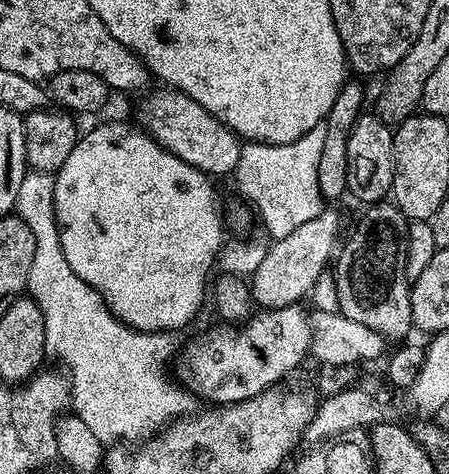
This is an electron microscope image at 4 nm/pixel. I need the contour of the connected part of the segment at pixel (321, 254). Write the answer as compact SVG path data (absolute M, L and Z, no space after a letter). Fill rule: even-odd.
M325 208L313 220L301 224L288 236L274 239L267 246L261 264L249 278L254 305L265 310L276 310L296 305L303 297L306 299L316 280L330 265L341 240L340 232L341 220L338 214L331 208Z

